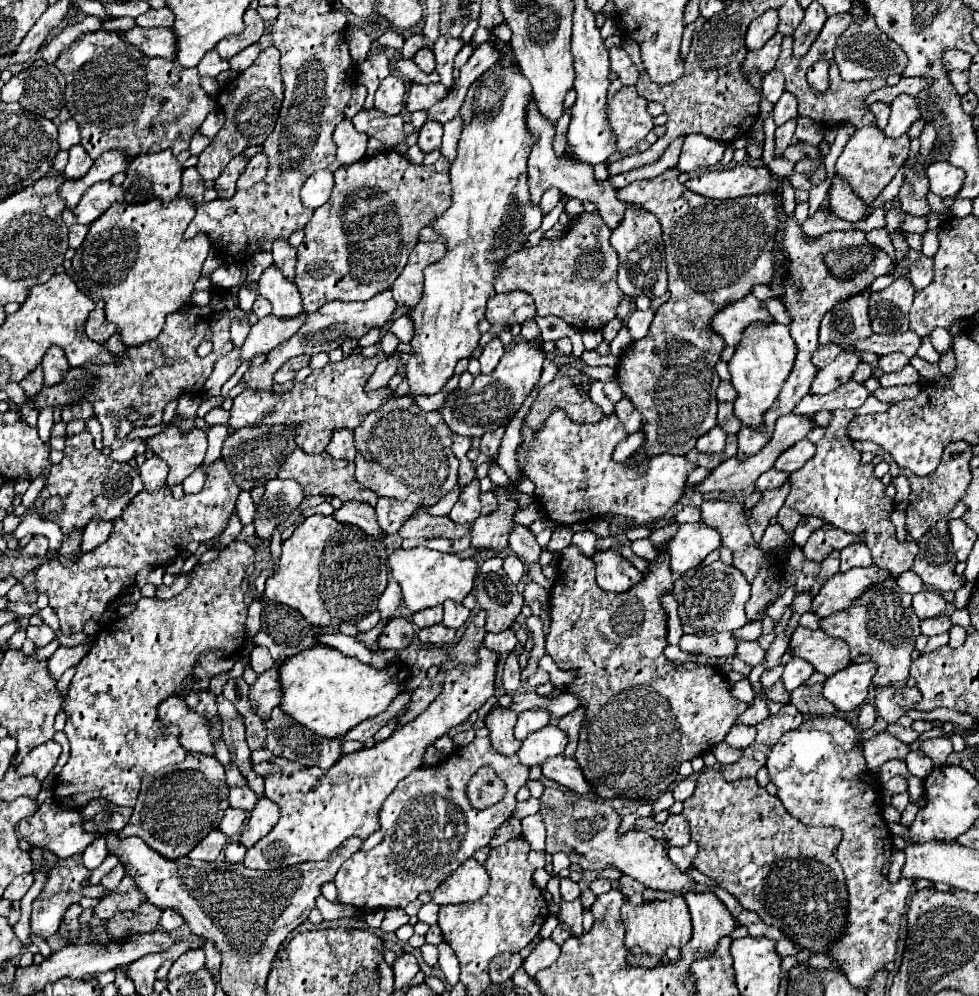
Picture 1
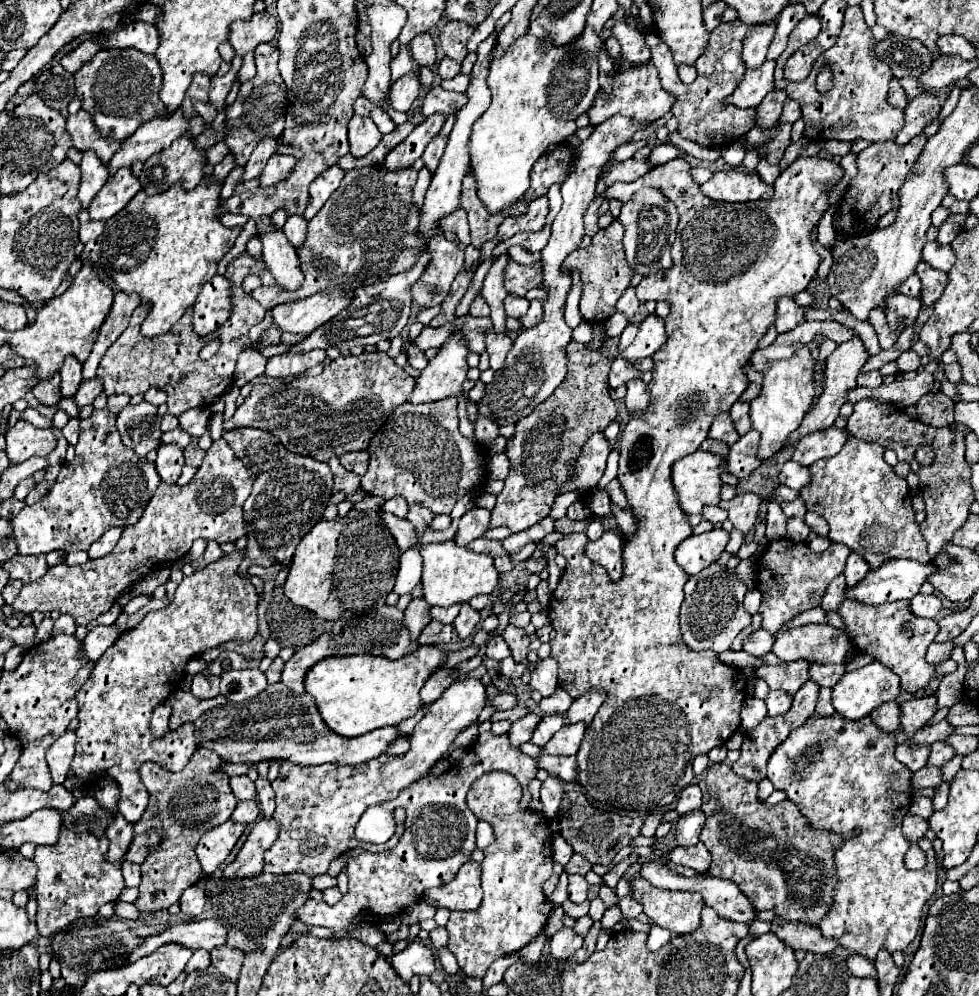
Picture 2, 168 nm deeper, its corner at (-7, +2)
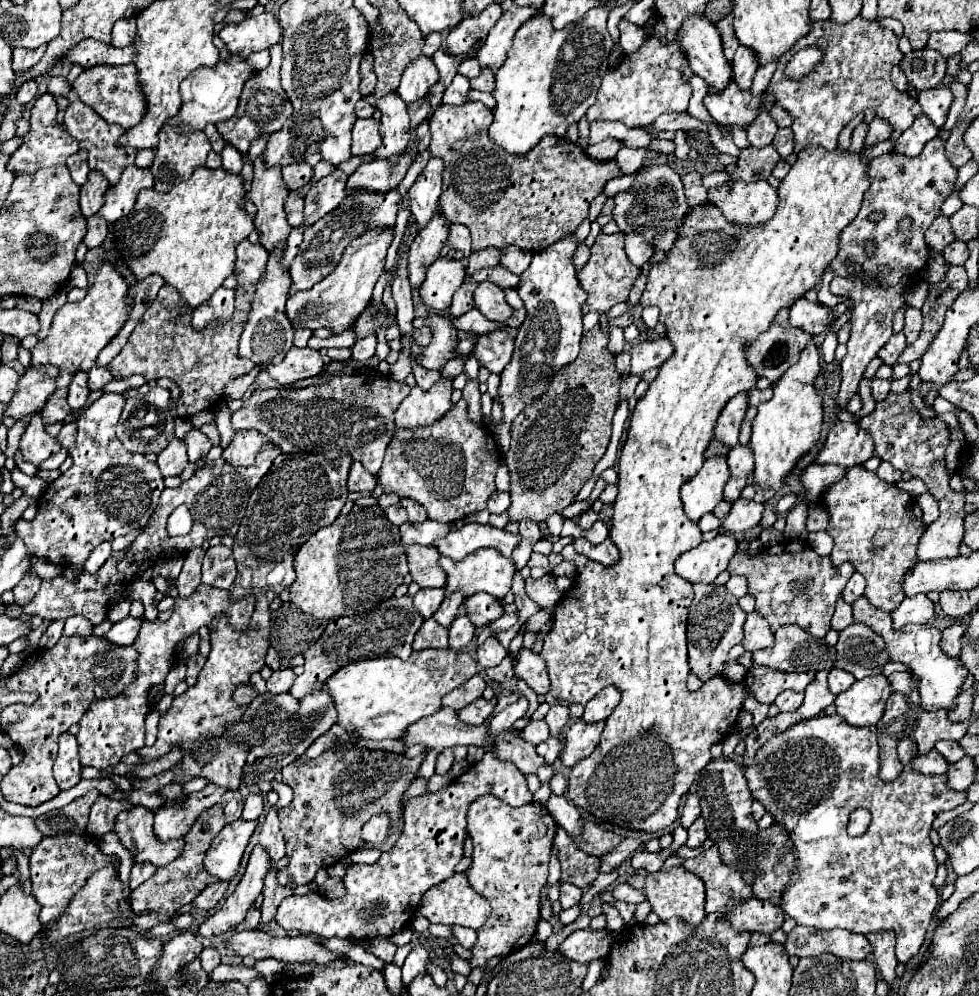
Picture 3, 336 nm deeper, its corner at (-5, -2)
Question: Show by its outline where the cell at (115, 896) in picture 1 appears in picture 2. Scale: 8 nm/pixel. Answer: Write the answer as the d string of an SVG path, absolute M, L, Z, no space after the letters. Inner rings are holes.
M145 762L141 766L141 780L149 790L149 804L141 820L135 824L135 834L147 832L147 828L159 828L161 832L165 832L159 848L153 850L141 864L143 880L139 884L139 898L135 902L141 914L167 910L171 904L179 902L185 888L197 884L197 880L205 876L195 856L197 842L201 834L229 820L237 806L237 798L231 792L227 774L219 774L215 768L191 774L195 774L195 778L181 780L181 774L171 774L173 778L167 780L167 770L163 770L161 766L153 762Z

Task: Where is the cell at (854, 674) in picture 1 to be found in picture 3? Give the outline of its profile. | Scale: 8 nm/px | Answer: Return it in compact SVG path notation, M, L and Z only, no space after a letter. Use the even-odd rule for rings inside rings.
M867 676L855 682L849 690L841 692L835 699L837 714L853 726L875 726L883 716L885 702L891 694L887 676Z

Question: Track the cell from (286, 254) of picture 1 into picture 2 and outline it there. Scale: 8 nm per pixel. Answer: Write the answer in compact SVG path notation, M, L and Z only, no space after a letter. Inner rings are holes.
M289 216L283 226L283 232L289 238L289 242L295 248L299 248L299 246L303 246L305 236L307 236L307 220L303 216Z

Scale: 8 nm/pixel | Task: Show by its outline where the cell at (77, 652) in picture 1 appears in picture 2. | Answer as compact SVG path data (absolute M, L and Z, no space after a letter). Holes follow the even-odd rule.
M115 624L111 626L95 626L93 630L89 630L87 638L83 640L83 652L85 658L89 660L99 660L105 650L117 640L117 636L121 636L123 630L119 630Z

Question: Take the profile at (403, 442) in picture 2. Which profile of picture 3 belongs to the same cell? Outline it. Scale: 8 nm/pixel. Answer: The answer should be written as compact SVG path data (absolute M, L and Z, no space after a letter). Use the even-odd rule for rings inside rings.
M459 400L445 412L443 418L439 418L431 426L395 430L385 452L383 466L377 472L377 482L387 494L393 492L399 498L411 498L419 502L427 510L427 518L451 524L459 518L465 518L485 508L487 498L495 492L495 470L499 460L501 460L501 454L495 446L491 430L467 420L467 404Z

